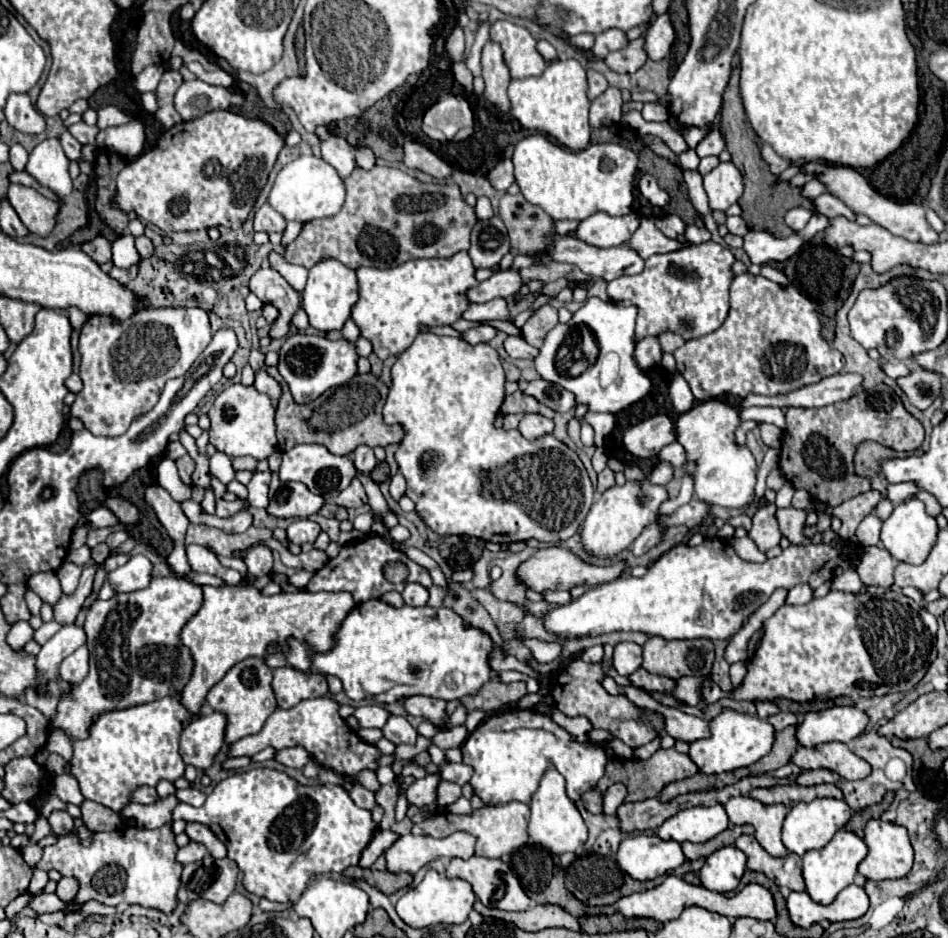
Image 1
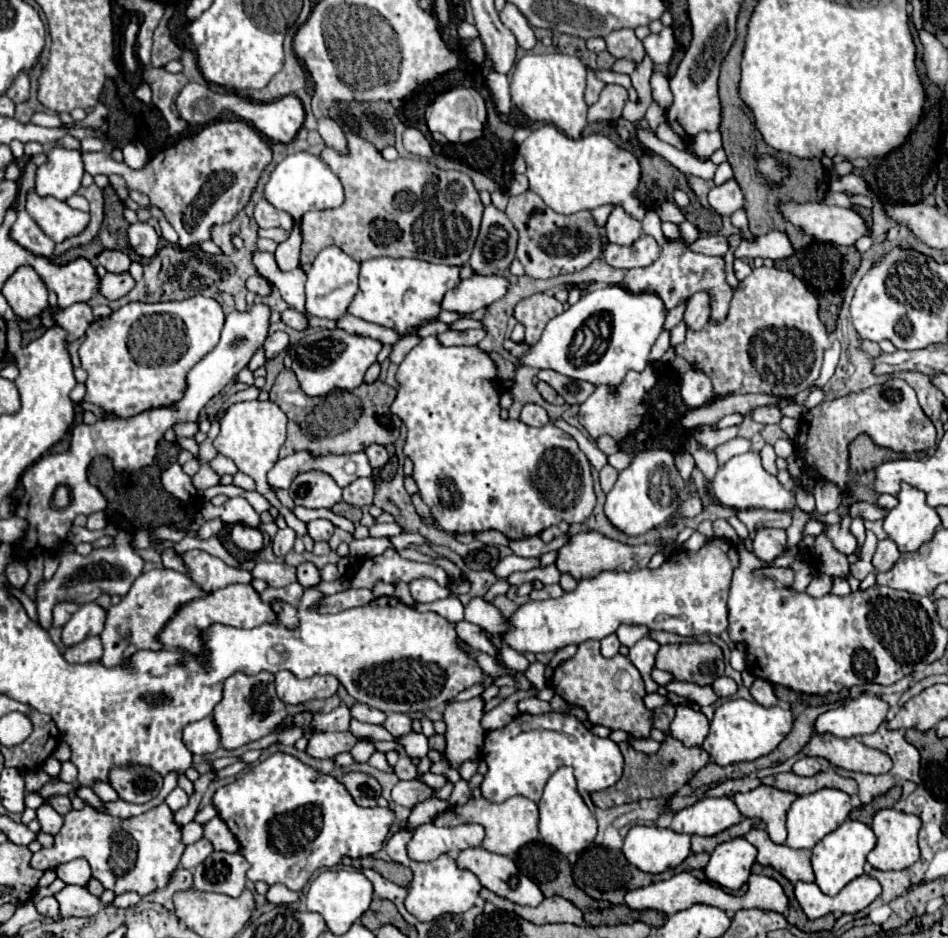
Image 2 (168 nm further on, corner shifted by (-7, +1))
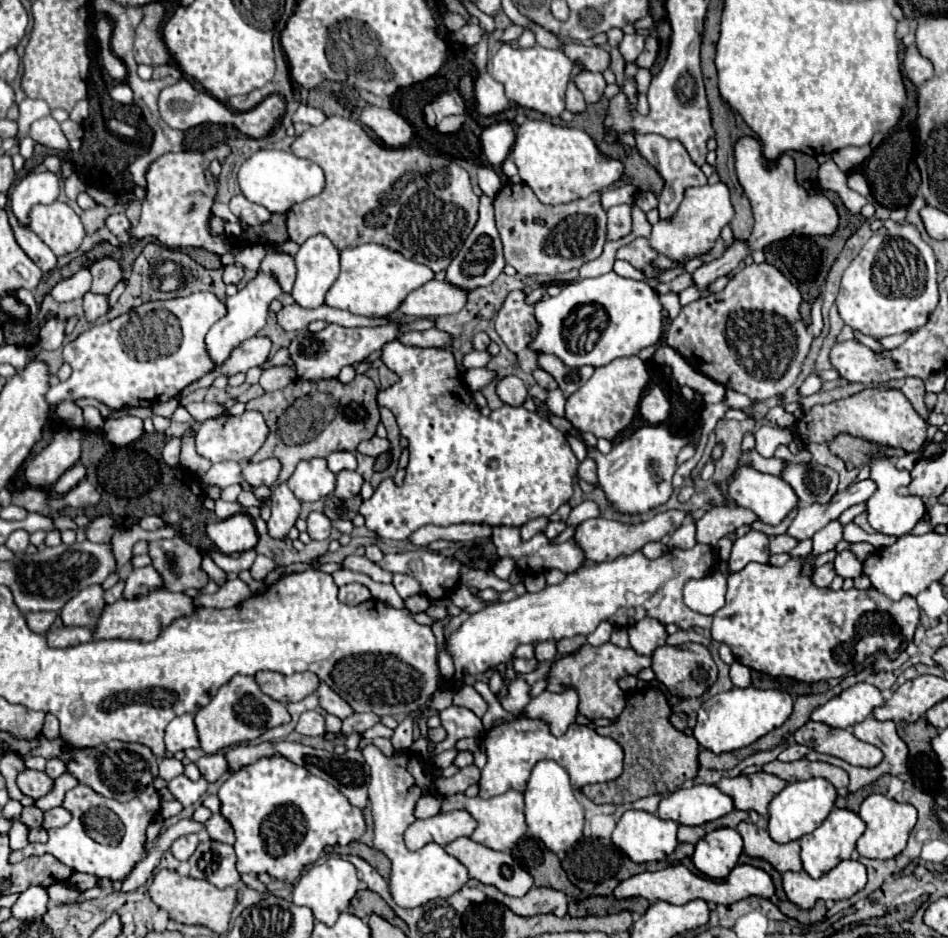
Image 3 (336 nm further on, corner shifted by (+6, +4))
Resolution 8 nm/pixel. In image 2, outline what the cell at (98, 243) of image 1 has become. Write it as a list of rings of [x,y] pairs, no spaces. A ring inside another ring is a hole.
[[[110,249],[102,251],[102,253],[96,257],[96,261],[98,261],[108,273],[126,273],[126,271],[130,269],[130,263],[132,263],[126,253],[122,253],[122,251],[110,251]]]

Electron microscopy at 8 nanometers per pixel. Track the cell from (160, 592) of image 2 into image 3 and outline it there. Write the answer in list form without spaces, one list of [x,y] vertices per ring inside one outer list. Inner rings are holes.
[[[152,565],[135,568],[125,580],[123,598],[133,600],[139,596],[147,596],[159,588],[165,588],[165,582],[163,582],[161,574]]]

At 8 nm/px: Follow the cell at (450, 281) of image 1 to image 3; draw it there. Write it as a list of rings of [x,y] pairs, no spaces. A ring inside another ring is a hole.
[[[361,244],[341,252],[341,274],[327,292],[325,304],[331,308],[349,310],[351,314],[359,316],[389,316],[399,310],[403,300],[413,290],[433,278],[435,274],[427,266],[407,260],[395,250],[379,244]]]

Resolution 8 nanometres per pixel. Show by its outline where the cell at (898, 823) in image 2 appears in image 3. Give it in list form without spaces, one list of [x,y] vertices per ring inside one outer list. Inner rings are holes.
[[[871,794],[859,810],[861,820],[867,824],[867,830],[857,840],[857,852],[863,858],[875,858],[875,860],[889,860],[895,858],[907,844],[909,832],[917,822],[917,810],[911,804],[899,804],[895,800],[889,800],[883,794]]]

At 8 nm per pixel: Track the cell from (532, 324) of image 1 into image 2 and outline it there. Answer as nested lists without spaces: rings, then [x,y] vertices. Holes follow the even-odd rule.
[[[534,293],[532,297],[526,297],[524,301],[520,301],[520,305],[516,305],[516,309],[514,309],[514,317],[518,323],[522,323],[526,327],[524,341],[528,345],[534,345],[542,337],[546,323],[552,317],[560,315],[562,311],[564,311],[562,303],[546,293]]]

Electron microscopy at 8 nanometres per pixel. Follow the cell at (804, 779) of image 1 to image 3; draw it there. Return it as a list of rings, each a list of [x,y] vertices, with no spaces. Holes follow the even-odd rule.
[[[795,744],[795,746],[785,748],[785,750],[779,754],[779,760],[781,760],[781,762],[795,762],[795,760],[805,758],[809,752],[811,752],[811,750],[809,750],[807,746],[799,746],[799,744]]]

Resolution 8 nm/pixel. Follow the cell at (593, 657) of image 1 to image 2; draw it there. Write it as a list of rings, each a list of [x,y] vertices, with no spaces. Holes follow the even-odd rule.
[[[616,633],[604,637],[604,639],[600,641],[600,645],[602,645],[602,655],[604,655],[604,657],[614,657],[614,655],[618,653],[618,649],[620,649],[620,641],[618,641]]]

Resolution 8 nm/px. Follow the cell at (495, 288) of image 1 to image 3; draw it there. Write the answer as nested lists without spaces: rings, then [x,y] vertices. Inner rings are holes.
[[[431,280],[421,288],[413,290],[405,298],[399,312],[413,318],[439,318],[459,312],[467,304],[467,296],[469,292],[461,286],[455,286],[447,280]]]

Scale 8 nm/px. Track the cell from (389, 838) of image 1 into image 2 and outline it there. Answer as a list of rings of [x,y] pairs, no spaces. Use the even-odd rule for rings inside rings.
[[[436,795],[428,797],[426,801],[420,801],[414,805],[414,813],[408,817],[410,819],[410,827],[416,829],[424,823],[432,823],[440,813],[444,813],[444,809],[450,807],[450,801],[448,799],[438,799]]]

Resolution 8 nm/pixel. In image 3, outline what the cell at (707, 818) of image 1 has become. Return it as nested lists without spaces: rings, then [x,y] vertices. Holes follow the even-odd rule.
[[[717,786],[679,788],[659,804],[659,818],[673,820],[683,826],[701,826],[733,812],[733,802]]]

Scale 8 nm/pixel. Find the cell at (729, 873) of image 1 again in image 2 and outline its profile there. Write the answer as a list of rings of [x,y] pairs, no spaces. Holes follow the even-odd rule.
[[[744,837],[720,843],[708,861],[708,879],[724,889],[740,889],[750,875],[750,867],[756,861],[756,847]]]

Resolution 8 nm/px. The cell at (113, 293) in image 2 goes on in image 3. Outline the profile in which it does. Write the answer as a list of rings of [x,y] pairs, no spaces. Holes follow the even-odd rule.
[[[87,292],[85,294],[85,316],[89,320],[95,320],[99,316],[103,316],[107,310],[109,310],[109,296],[107,294],[95,294],[95,292]]]

